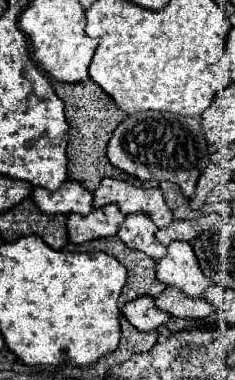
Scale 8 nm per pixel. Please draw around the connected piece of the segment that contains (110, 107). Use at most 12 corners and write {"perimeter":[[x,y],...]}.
{"perimeter":[[51,80],[69,122],[69,178],[137,178],[105,156],[127,114],[93,80]]}

